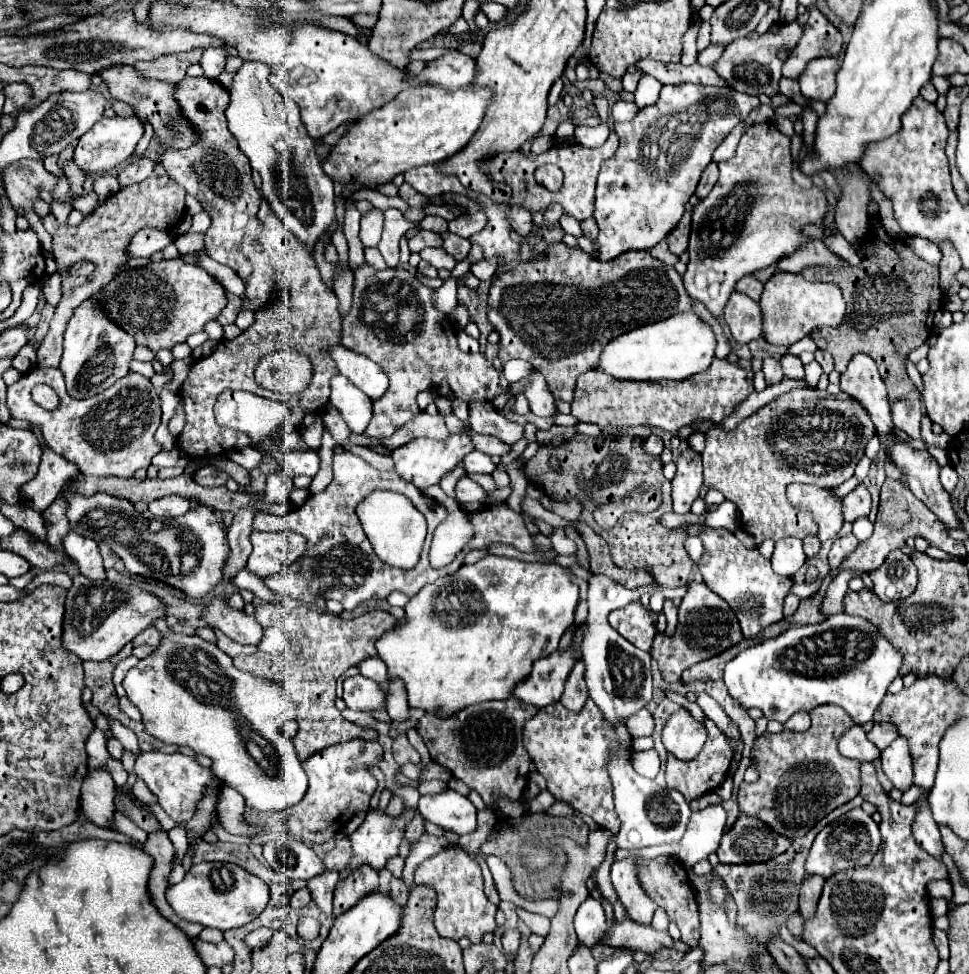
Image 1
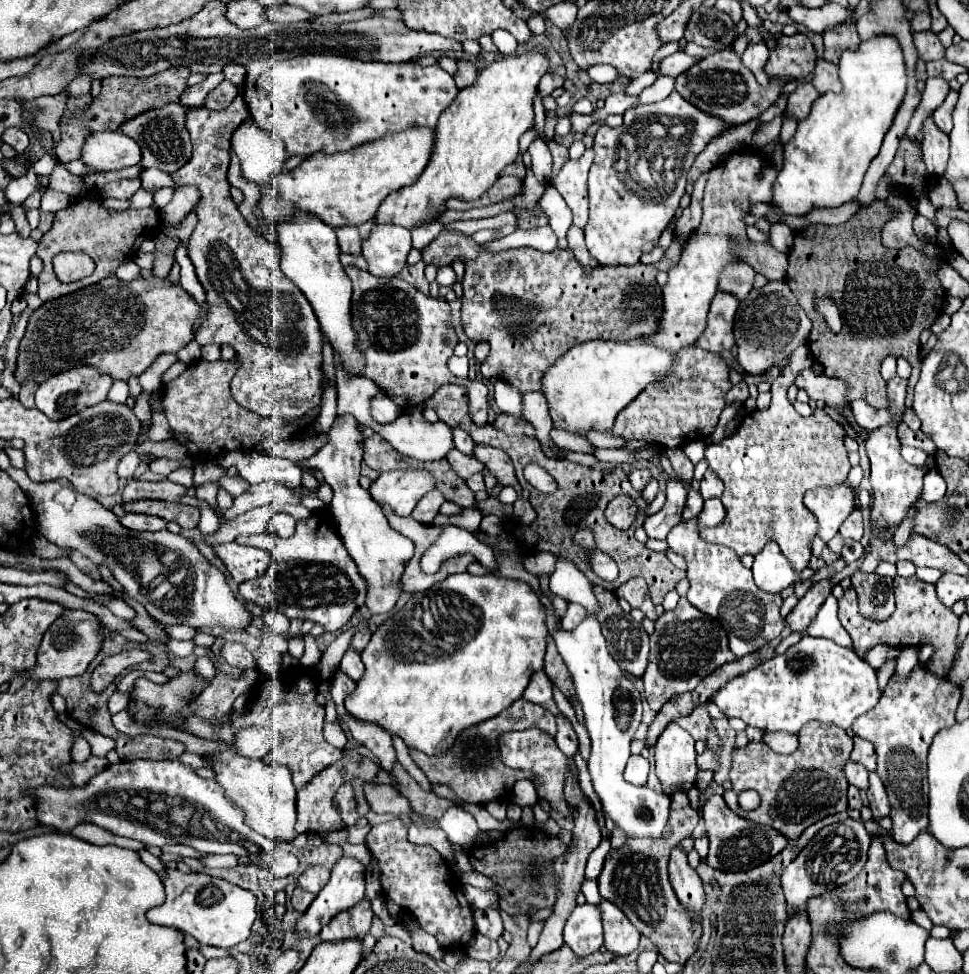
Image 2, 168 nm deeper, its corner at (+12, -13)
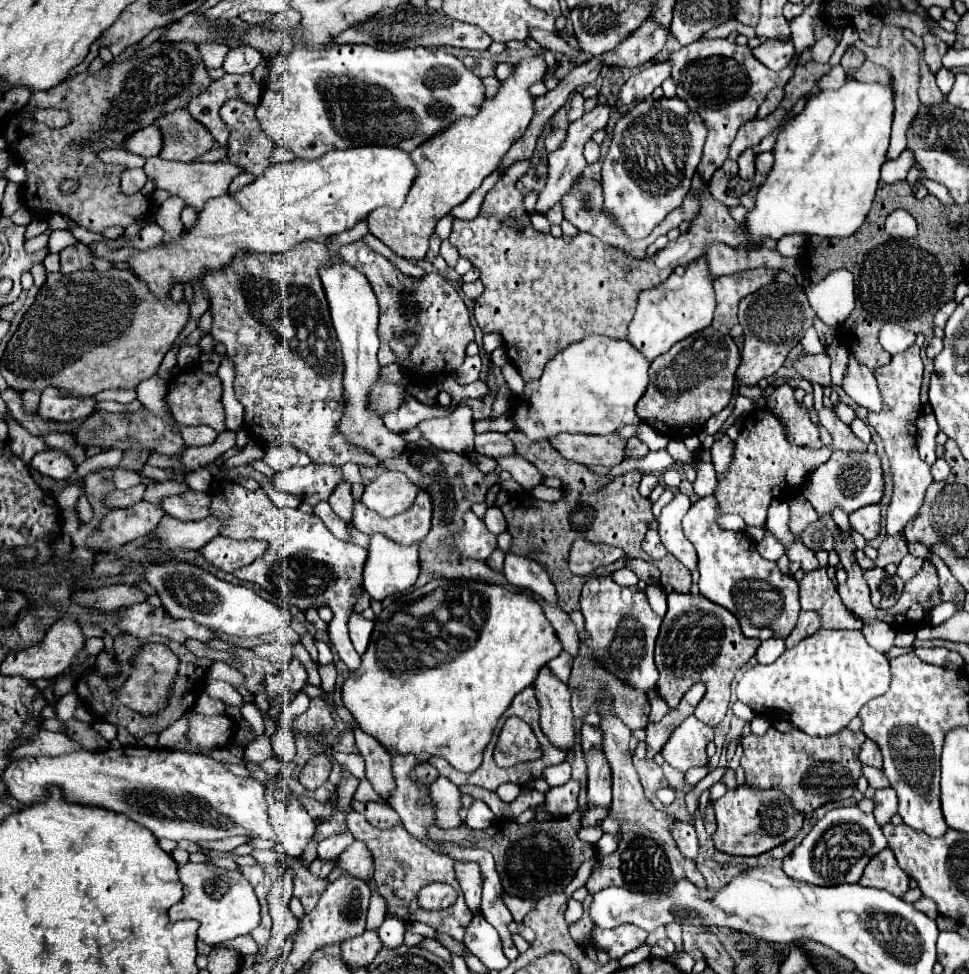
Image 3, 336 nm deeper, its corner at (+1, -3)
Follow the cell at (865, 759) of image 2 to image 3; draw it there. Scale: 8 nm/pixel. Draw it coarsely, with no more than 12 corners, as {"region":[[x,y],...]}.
{"region":[[872,739],[860,747],[860,761],[882,767],[882,753]]}

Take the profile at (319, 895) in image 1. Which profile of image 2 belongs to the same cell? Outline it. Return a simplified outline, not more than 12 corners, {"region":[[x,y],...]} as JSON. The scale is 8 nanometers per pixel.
{"region":[[323,865],[307,867],[299,875],[299,885],[319,893],[329,879]]}

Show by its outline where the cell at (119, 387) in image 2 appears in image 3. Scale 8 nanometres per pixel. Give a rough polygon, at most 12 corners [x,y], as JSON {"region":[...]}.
{"region":[[108,389],[96,401],[134,403],[136,389]]}

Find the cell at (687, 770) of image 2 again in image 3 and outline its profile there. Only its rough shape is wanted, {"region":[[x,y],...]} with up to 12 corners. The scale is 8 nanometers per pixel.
{"region":[[692,715],[672,731],[662,757],[682,773],[708,763],[712,727]]}

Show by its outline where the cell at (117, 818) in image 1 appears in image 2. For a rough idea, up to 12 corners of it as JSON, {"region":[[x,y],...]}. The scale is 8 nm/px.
{"region":[[205,873],[165,875],[147,919],[201,945],[233,947],[255,921],[255,895]]}

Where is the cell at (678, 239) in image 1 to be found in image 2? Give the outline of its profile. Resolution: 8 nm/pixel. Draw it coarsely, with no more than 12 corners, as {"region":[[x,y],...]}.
{"region":[[709,171],[695,181],[691,203],[675,229],[681,237],[701,223],[701,199]]}

